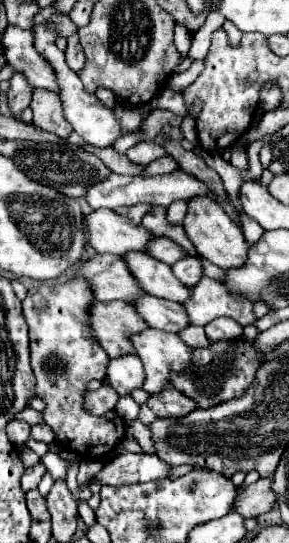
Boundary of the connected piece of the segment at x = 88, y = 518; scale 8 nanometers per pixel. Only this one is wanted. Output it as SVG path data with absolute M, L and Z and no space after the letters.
M80 501L78 512L86 526L94 526L96 524L95 512L88 506L87 501Z

